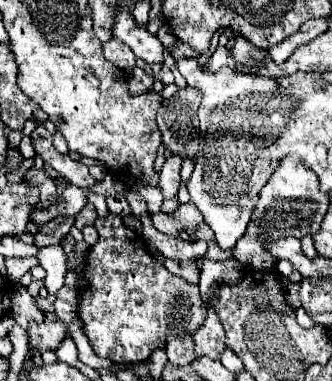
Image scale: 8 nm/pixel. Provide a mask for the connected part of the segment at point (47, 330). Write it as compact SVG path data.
M62 320L54 322L32 322L28 328L28 356L24 364L32 364L34 354L44 354L46 350L58 350L64 338L68 338L68 326Z

